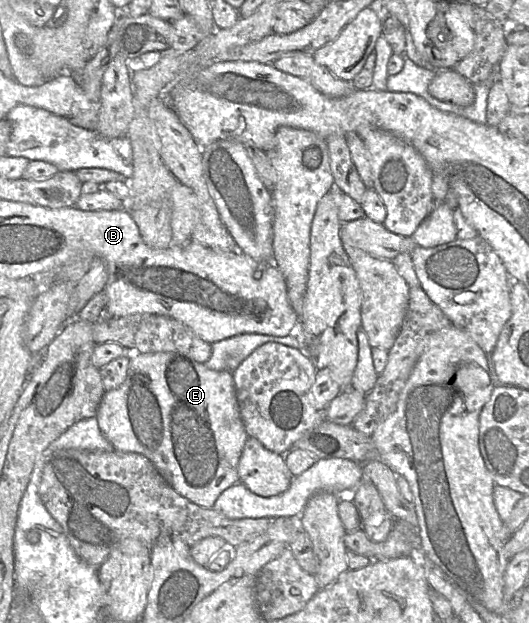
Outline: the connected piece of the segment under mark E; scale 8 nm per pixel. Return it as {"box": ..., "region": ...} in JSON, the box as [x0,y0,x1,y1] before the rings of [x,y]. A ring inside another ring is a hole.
{"box":[96,352,248,508],"region":[[[177,352],[136,353],[130,358],[127,376],[124,382],[115,389],[105,391],[96,417],[100,430],[115,450],[134,452],[145,456],[153,463],[156,469],[177,493],[201,507],[212,508],[224,490],[240,481],[238,464],[248,434],[246,433],[238,407],[233,373],[228,370],[211,370],[206,367],[205,363],[199,363]]]}

